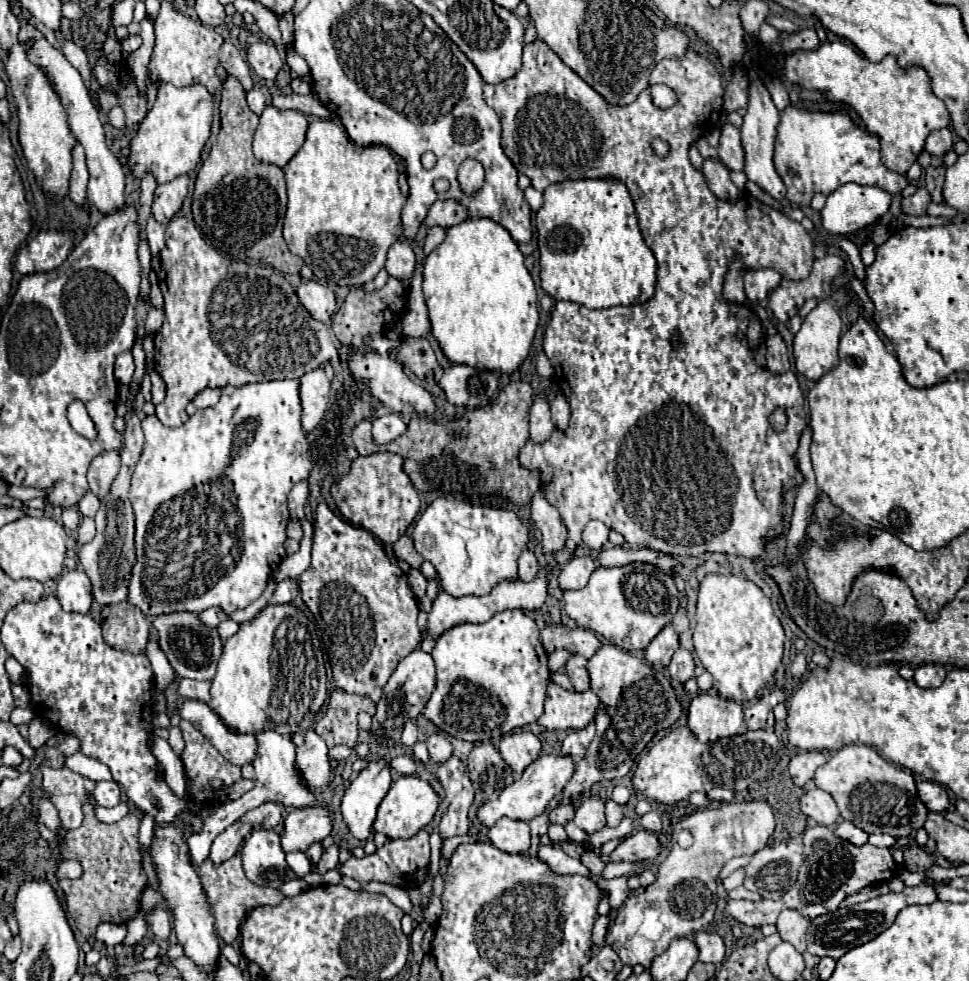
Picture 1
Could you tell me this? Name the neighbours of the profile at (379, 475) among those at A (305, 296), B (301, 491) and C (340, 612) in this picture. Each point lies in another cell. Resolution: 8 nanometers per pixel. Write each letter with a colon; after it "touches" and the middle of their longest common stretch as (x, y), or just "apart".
A: apart
B: apart
C: touches (364, 529)

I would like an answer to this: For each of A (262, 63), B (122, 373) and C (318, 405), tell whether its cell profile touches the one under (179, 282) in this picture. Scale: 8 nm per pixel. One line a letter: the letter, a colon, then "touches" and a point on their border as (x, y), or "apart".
A: apart
B: apart
C: touches (309, 371)

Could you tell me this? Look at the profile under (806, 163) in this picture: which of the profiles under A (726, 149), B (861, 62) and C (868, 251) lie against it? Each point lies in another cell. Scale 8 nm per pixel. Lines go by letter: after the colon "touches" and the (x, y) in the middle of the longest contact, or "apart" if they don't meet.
A: apart
B: touches (880, 153)
C: apart

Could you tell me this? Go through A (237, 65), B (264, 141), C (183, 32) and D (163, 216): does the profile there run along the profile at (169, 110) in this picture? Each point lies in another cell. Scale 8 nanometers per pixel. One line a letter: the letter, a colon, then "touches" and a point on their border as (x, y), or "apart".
A: apart
B: apart
C: touches (188, 85)
D: touches (172, 179)

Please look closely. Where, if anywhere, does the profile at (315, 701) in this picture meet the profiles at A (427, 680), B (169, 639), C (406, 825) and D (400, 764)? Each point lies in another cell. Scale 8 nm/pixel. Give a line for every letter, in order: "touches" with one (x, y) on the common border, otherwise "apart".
A: apart
B: touches (217, 661)
C: apart
D: apart

